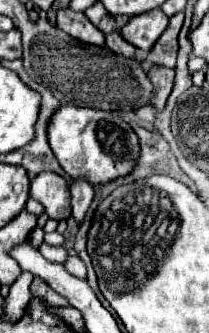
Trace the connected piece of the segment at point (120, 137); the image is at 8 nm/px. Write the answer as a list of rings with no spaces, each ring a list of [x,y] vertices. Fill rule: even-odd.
[[[71,104],[59,106],[49,118],[47,138],[61,168],[71,178],[85,176],[91,184],[105,184],[119,176],[127,176],[139,156],[139,140],[131,126],[113,112],[93,108],[79,108]]]

